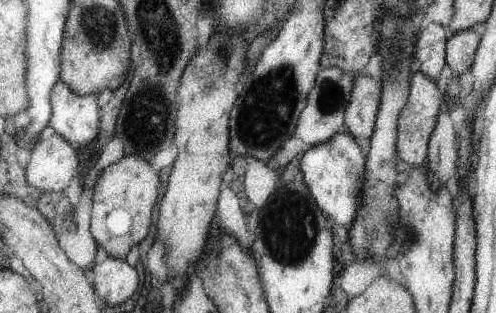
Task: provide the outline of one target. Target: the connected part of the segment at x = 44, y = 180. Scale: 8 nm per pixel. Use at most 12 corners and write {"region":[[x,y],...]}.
{"region":[[57,132],[39,140],[27,184],[59,192],[81,175],[80,149]]}

